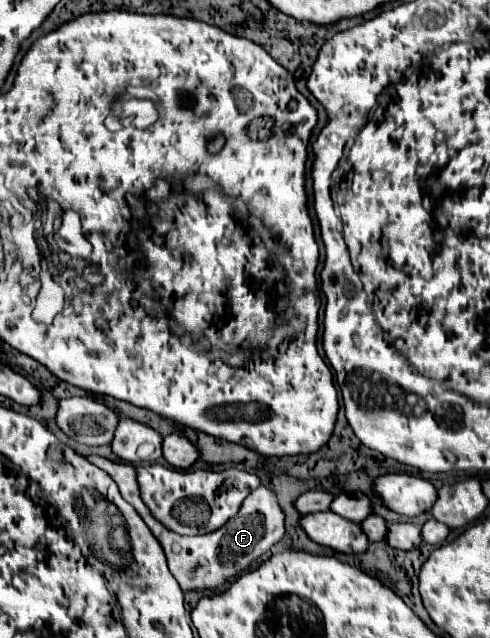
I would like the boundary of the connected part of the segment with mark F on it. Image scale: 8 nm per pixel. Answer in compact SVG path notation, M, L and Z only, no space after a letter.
M85 456L89 462L93 462L97 468L105 470L119 486L121 496L137 510L137 514L145 520L145 524L149 526L149 530L153 532L153 536L159 540L165 556L167 556L167 564L171 574L177 578L179 586L183 592L193 592L193 590L217 590L219 586L223 586L227 580L239 576L243 570L247 570L255 560L259 560L263 554L267 554L271 550L273 544L277 544L283 534L285 534L285 514L277 504L277 496L265 488L259 486L253 494L249 494L241 506L241 510L237 512L237 516L233 516L223 528L211 532L211 534L203 534L203 536L179 536L173 534L171 530L167 530L161 522L157 522L149 508L143 504L143 500L139 498L139 486L135 480L135 468L123 462L111 462L103 456Z

